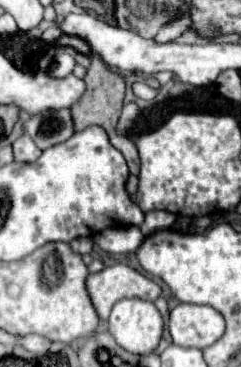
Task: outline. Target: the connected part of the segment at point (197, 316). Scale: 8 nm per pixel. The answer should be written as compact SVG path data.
M180 303L170 311L168 331L176 345L206 349L224 333L224 317L208 305Z

